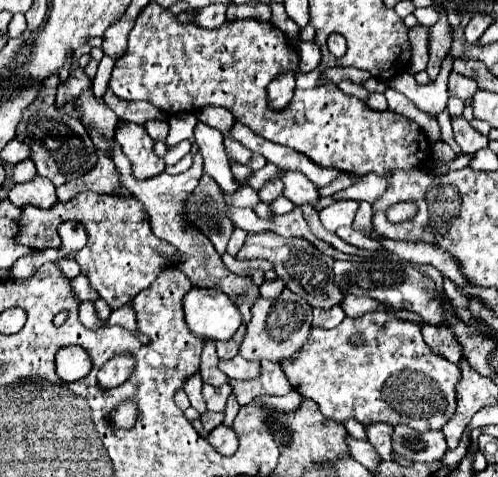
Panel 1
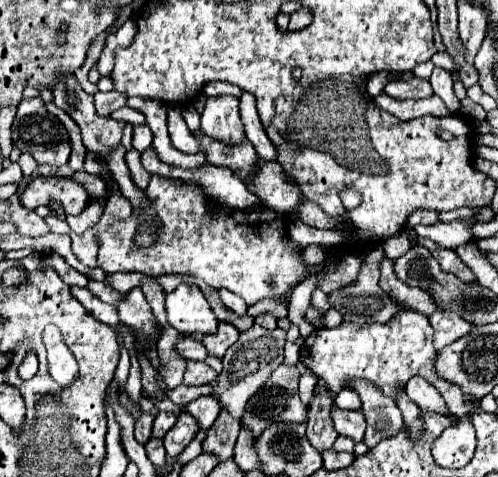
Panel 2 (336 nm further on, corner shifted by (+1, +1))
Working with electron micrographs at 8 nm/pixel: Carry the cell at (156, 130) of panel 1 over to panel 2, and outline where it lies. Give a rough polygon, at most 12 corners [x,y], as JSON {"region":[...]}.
{"region":[[125,106],[110,115],[132,125],[145,124],[142,112]]}

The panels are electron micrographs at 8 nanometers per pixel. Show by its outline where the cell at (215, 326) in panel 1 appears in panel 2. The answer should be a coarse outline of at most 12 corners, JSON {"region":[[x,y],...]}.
{"region":[[194,284],[166,294],[170,326],[212,334],[218,326]]}

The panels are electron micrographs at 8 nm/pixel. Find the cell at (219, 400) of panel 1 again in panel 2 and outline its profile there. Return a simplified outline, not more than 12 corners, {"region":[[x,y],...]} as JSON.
{"region":[[212,396],[186,406],[200,430],[208,430],[220,414]]}

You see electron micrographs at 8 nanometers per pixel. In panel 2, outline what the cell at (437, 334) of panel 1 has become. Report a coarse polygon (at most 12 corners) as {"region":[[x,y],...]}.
{"region":[[446,310],[430,316],[434,348],[440,350],[472,328],[462,316]]}

